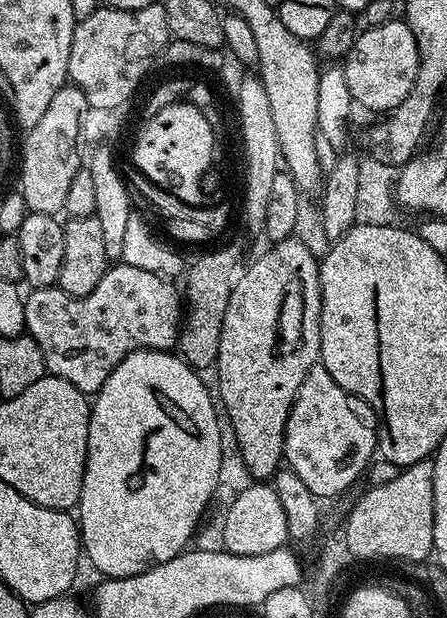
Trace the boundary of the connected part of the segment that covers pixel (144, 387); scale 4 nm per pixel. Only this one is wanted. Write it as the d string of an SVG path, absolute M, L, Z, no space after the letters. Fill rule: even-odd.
M139 348L118 362L110 378L95 393L90 404L88 457L80 491L78 527L83 555L101 572L101 577L137 576L189 547L188 539L216 492L220 459L224 456L220 449L222 420L213 393L208 393L202 377L175 351Z

